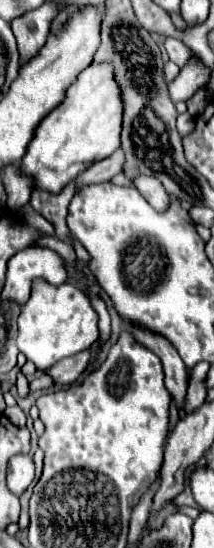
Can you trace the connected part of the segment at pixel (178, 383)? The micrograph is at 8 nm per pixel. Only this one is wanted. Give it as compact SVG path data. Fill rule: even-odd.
M125 326L127 330L133 332L133 336L137 338L137 342L143 342L149 350L153 350L161 362L163 362L163 370L165 370L165 386L171 392L171 396L177 402L177 410L183 412L185 406L185 396L187 396L187 380L189 380L189 372L183 366L183 362L179 360L177 350L163 338L157 334L151 334L147 330L141 328L133 328L133 326Z

